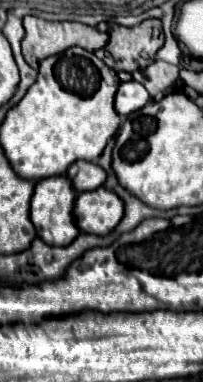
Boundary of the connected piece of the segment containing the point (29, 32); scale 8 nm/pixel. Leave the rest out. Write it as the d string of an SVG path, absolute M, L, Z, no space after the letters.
M36 16L24 18L26 36L22 40L22 54L30 60L44 60L60 54L70 46L82 46L84 50L98 50L108 42L104 32L80 22L48 22Z

